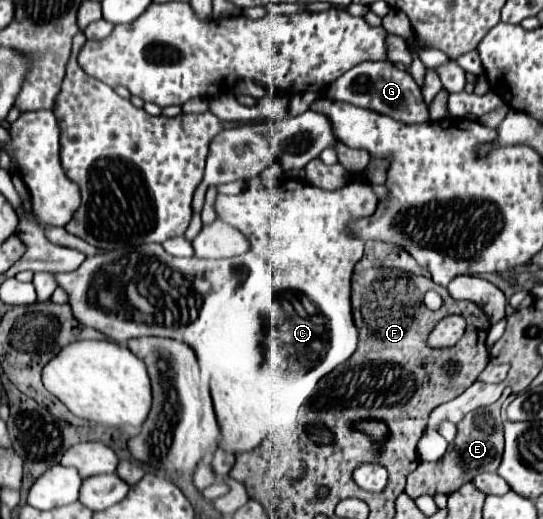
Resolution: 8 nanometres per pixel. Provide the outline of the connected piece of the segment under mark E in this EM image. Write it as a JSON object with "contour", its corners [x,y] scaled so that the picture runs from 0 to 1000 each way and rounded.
{"contour":[[[934,746],[926,765],[890,788],[878,788],[864,796],[845,819],[842,819],[842,842],[827,857],[820,881],[808,892],[772,892],[772,900],[753,915],[746,950],[753,950],[757,961],[768,961],[775,954],[801,958],[805,950],[831,954],[842,946],[849,934],[871,927],[882,911],[912,911],[915,900],[923,896],[923,877],[926,877],[926,807],[923,807],[923,780],[937,765],[941,750]]]}

